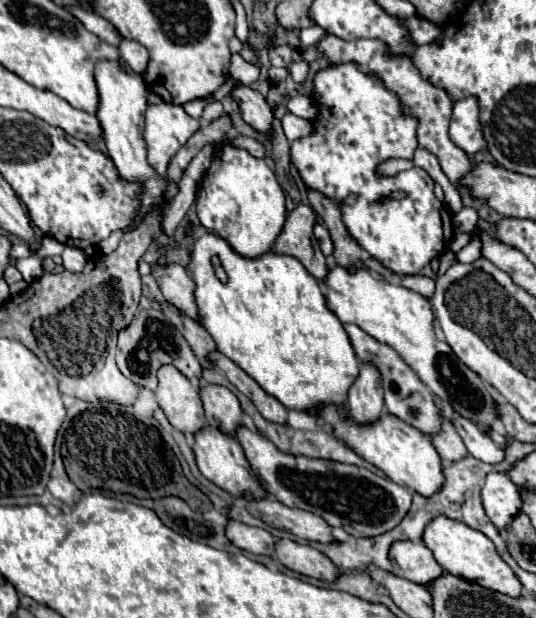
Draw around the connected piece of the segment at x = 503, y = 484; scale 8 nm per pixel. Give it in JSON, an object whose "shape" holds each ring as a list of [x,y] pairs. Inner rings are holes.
{"shape":[[[490,472],[482,484],[482,504],[490,522],[504,530],[520,512],[520,494],[516,484],[502,472]]]}

